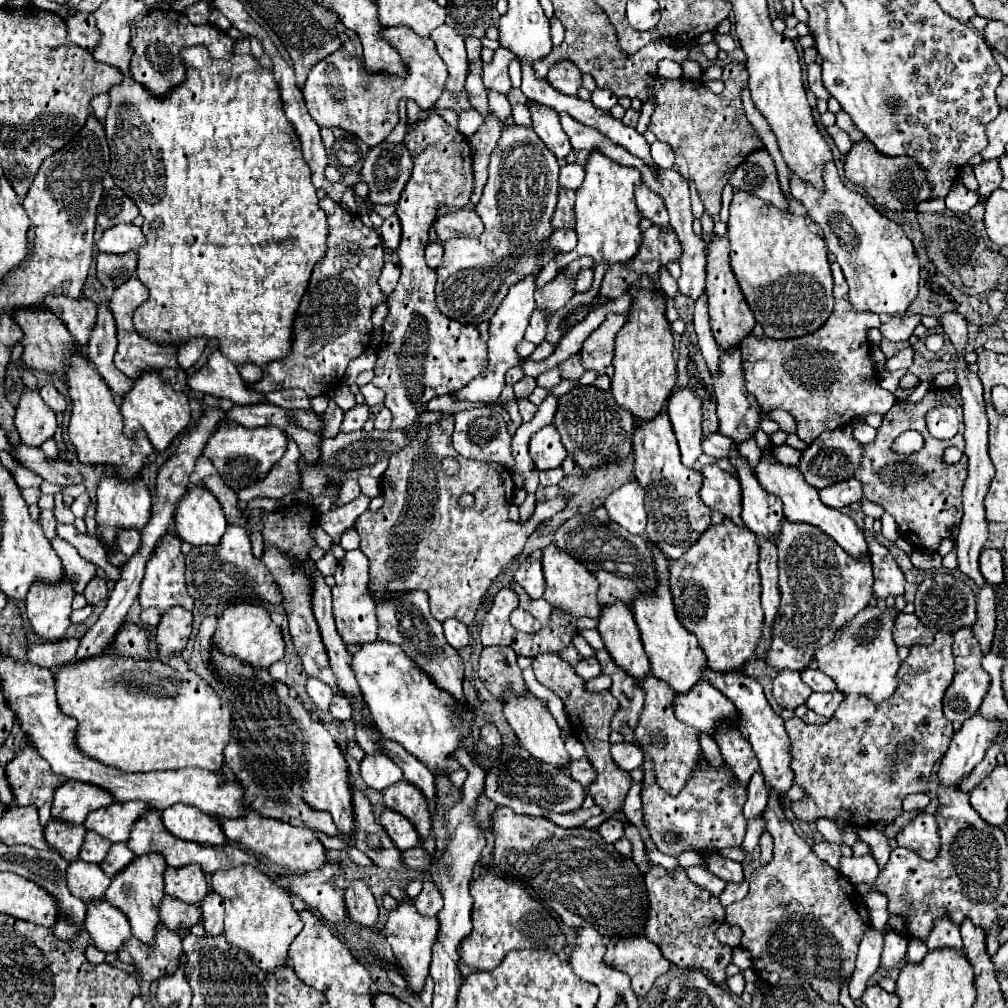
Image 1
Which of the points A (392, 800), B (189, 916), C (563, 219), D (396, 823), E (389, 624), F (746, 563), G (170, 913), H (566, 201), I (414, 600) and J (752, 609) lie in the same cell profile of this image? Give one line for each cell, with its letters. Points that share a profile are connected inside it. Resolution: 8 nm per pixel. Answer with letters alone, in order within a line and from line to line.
A
B G
C H
D
E I
F J

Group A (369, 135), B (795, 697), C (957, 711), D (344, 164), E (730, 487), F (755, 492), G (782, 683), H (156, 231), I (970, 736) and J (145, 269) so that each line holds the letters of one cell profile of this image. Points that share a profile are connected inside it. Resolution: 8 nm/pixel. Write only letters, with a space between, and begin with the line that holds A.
A
B G
C
D
E
F
H J
I

